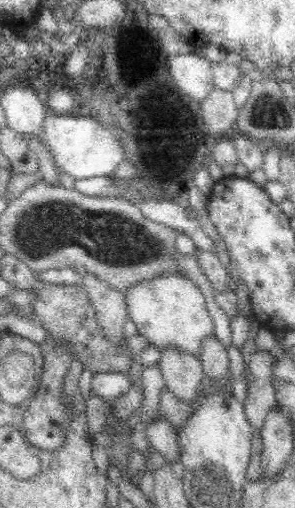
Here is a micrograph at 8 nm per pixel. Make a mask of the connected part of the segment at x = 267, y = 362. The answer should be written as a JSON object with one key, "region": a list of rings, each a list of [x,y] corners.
{"region":[[[267,350],[256,351],[249,358],[248,366],[251,374],[253,374],[253,382],[249,383],[247,399],[242,405],[253,432],[259,432],[265,416],[277,407],[272,377],[274,360],[275,357]]]}

